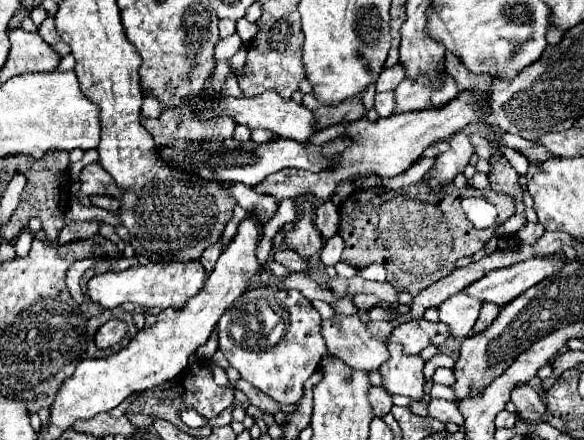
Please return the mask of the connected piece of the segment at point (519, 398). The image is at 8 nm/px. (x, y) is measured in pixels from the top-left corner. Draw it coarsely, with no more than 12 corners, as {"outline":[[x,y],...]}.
{"outline":[[517,387],[511,401],[525,421],[547,421],[547,405],[535,389]]}

